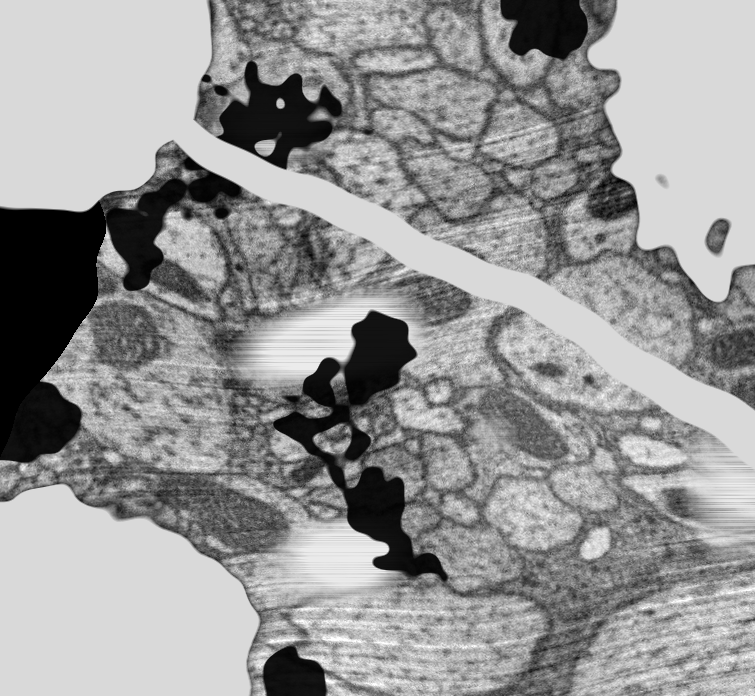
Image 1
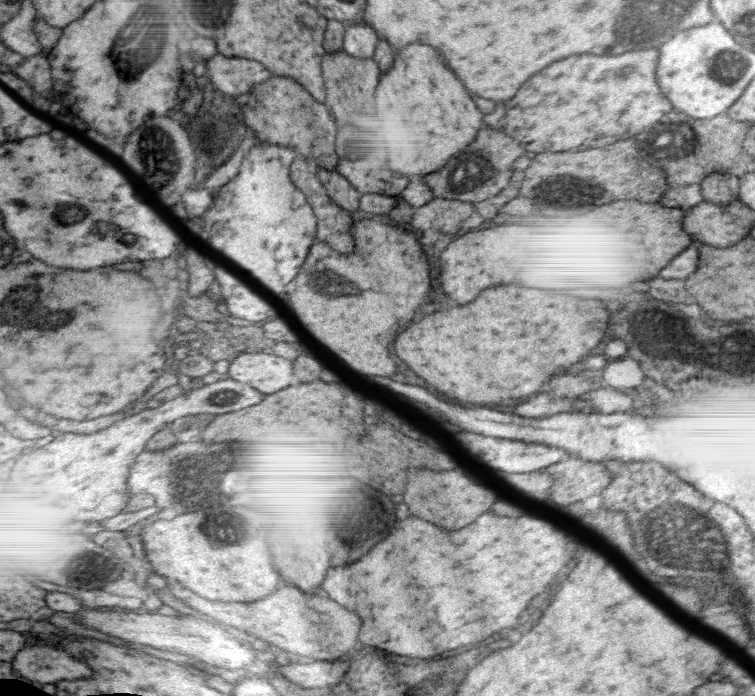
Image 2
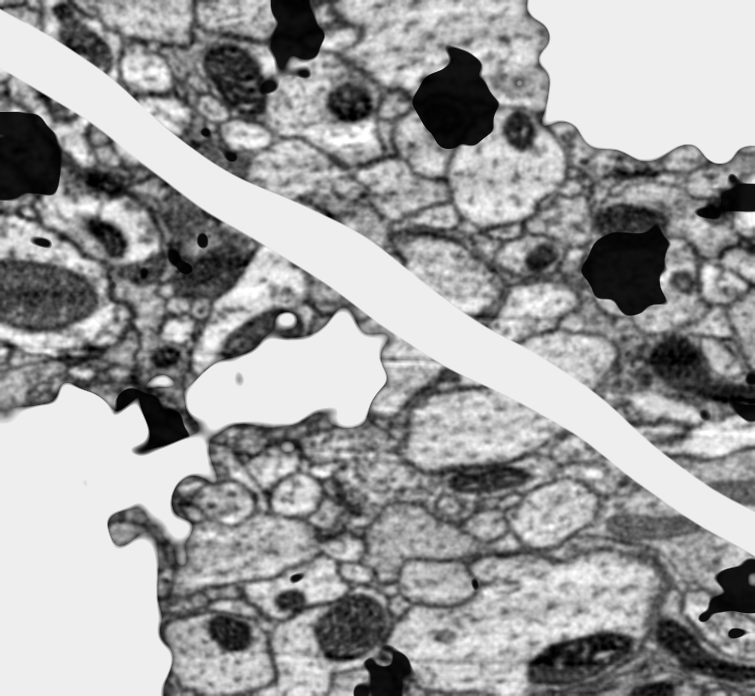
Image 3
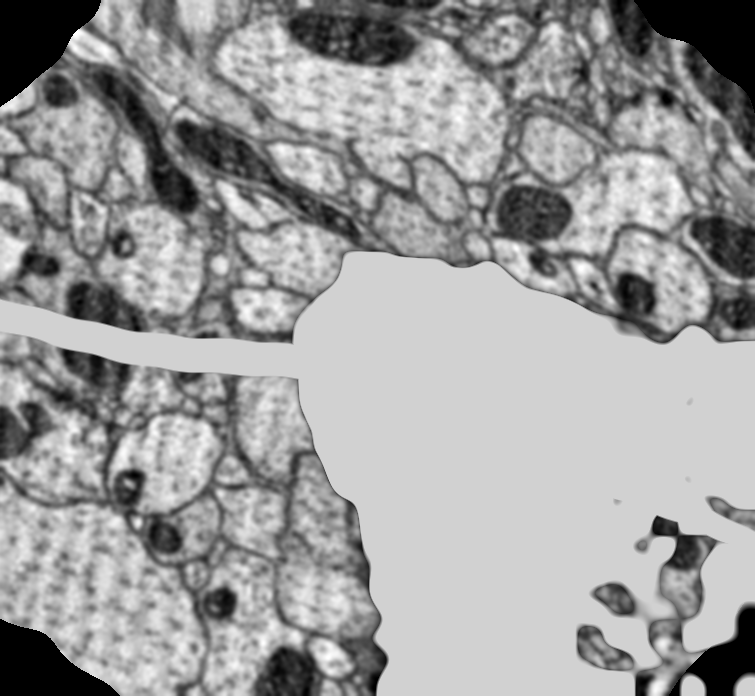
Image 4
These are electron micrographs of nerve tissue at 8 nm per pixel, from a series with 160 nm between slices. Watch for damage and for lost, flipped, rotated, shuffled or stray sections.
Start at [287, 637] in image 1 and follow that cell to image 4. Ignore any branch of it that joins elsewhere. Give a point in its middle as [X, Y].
[551, 149]

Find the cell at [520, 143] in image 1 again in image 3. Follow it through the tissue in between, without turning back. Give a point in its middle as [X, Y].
[395, 191]

